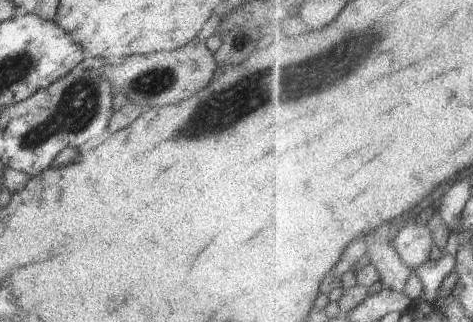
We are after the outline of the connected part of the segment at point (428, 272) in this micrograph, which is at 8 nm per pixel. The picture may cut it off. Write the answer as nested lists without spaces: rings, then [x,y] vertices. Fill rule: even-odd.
[[[444,252],[439,259],[429,259],[426,263],[415,269],[416,273],[424,280],[426,293],[417,299],[417,305],[434,304],[438,301],[438,293],[442,289],[442,283],[450,273],[457,268],[457,256]]]

